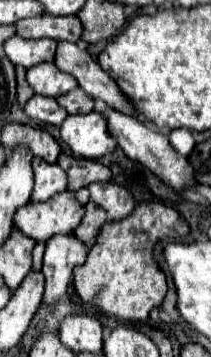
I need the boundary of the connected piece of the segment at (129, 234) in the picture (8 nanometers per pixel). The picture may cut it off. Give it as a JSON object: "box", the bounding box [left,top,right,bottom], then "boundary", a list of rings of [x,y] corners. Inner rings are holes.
{"box":[74,202,190,322],"boundary":[[[142,202],[134,208],[134,212],[128,218],[124,218],[120,222],[106,222],[100,230],[100,236],[98,236],[96,244],[90,248],[86,262],[74,270],[76,294],[78,296],[94,296],[90,300],[90,304],[100,308],[106,316],[118,318],[122,322],[146,322],[150,310],[162,304],[162,300],[166,296],[166,290],[168,290],[166,276],[158,268],[158,264],[152,256],[152,250],[154,250],[158,240],[162,240],[162,238],[180,238],[180,236],[186,236],[188,230],[190,228],[188,228],[186,220],[174,208],[168,208],[160,202]]]}

